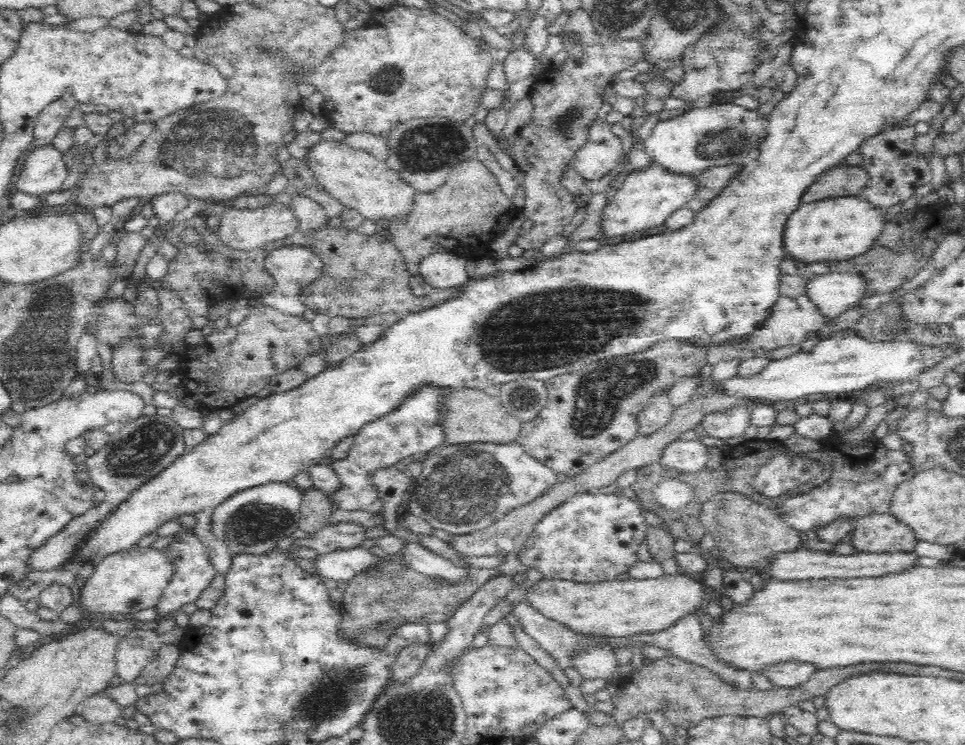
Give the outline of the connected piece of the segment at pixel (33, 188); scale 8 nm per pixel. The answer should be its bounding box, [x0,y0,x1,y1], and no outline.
[16,146,69,195]

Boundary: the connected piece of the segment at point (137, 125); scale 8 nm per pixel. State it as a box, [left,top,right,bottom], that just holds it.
[108,120,156,159]

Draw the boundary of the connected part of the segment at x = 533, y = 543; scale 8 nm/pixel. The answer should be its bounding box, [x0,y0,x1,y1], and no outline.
[518,492,650,583]

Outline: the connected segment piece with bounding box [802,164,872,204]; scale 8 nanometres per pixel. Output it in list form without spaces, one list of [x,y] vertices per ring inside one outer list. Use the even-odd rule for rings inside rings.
[[[840,165],[826,174],[807,190],[802,203],[816,203],[828,198],[860,197],[863,188],[869,186],[870,173],[861,165]]]

